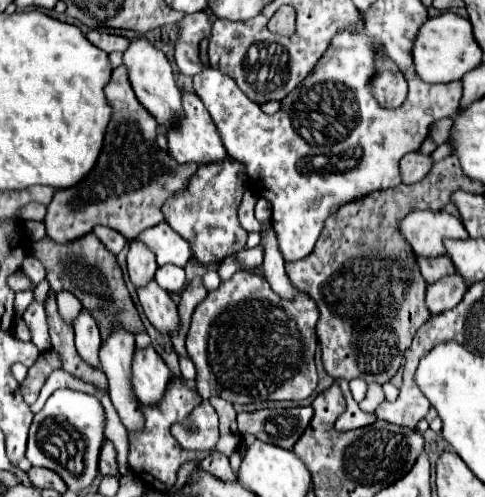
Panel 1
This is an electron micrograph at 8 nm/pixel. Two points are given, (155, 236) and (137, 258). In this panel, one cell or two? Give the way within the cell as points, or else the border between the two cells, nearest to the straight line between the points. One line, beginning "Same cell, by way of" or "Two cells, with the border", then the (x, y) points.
Two cells, with the border (137, 240), (152, 251), (159, 266)

